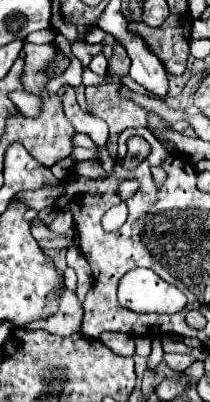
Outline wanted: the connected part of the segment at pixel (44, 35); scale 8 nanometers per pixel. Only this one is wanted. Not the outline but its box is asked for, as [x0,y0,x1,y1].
[24,29,55,44]

